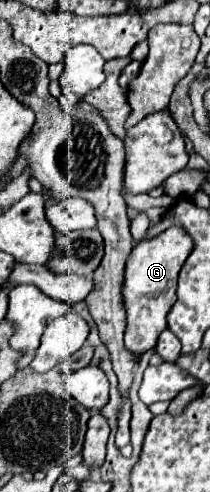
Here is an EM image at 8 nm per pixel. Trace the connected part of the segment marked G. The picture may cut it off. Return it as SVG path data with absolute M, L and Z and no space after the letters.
M170 227L154 239L142 239L130 253L124 269L122 301L126 309L126 333L124 345L140 357L148 349L156 347L156 339L166 329L166 315L176 301L178 273L192 251L192 239L182 227Z

